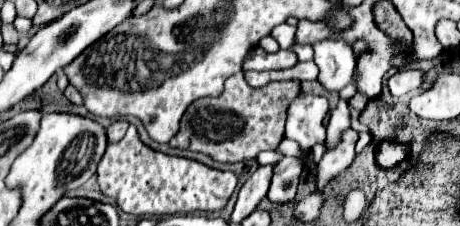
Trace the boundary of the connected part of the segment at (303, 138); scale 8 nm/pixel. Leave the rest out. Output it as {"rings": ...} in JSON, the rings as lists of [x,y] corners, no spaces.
{"rings":[[[299,91],[299,95],[293,99],[287,111],[287,127],[285,135],[301,145],[303,151],[309,151],[313,145],[325,141],[325,125],[323,119],[327,115],[327,99],[305,95]]]}

